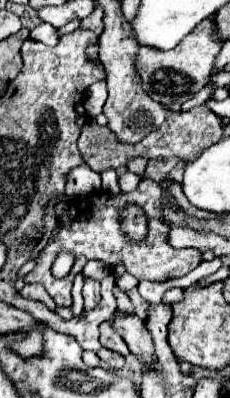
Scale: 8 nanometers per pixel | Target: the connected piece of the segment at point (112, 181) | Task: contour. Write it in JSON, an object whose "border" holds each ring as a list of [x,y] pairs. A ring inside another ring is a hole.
{"border":[[[109,169],[101,174],[102,191],[110,193],[119,193],[121,189],[118,185],[118,176],[114,169]]]}

